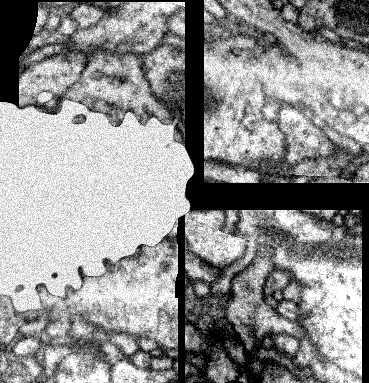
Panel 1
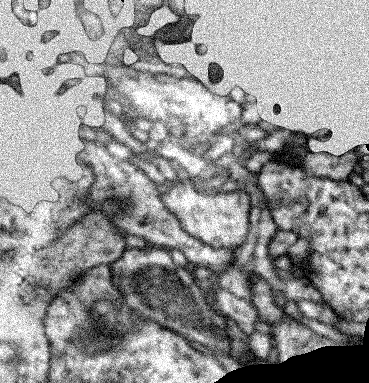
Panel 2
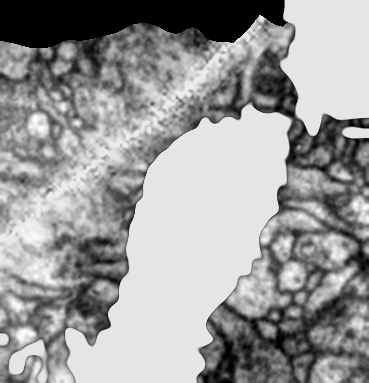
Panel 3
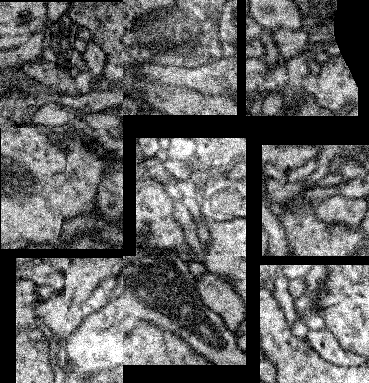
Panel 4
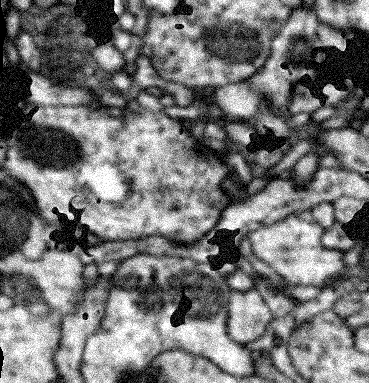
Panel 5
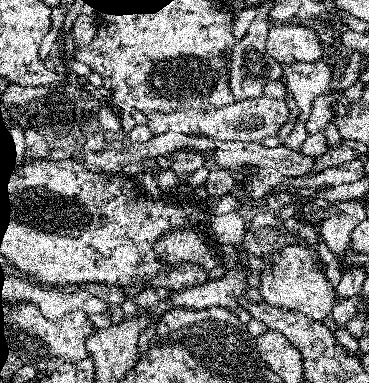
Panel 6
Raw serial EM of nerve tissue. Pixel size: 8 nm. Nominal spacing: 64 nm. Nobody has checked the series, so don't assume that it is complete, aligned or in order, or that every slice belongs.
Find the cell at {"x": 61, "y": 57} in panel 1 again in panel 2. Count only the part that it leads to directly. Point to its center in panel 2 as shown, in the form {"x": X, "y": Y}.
{"x": 17, "y": 319}

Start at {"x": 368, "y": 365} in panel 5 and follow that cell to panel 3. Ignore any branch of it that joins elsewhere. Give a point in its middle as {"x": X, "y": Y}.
{"x": 264, "y": 375}

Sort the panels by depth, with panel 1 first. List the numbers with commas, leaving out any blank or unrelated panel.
1, 2, 4, 6, 3, 5

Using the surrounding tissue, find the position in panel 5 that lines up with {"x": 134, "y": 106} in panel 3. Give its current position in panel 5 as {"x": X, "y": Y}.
{"x": 202, "y": 27}

